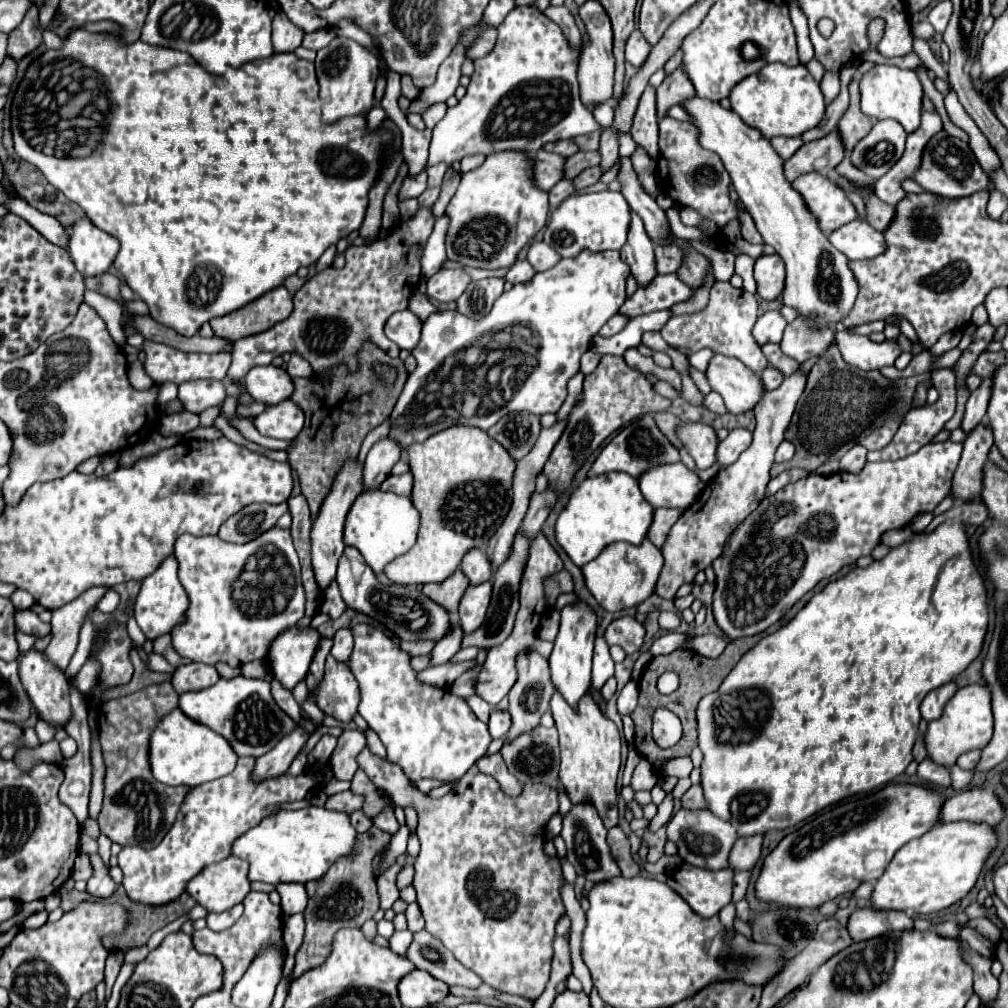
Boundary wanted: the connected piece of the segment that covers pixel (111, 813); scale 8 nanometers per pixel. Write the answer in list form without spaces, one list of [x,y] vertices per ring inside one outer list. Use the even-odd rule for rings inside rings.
[[[169,681],[153,683],[131,695],[109,699],[99,709],[99,735],[105,759],[105,797],[97,817],[99,829],[113,843],[137,845],[143,849],[155,847],[171,829],[175,815],[189,787],[165,787],[151,775],[147,761],[147,743],[157,721],[177,707],[177,691]]]

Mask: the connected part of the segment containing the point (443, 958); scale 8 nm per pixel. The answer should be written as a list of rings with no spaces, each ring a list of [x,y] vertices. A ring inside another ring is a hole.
[[[425,929],[415,933],[413,943],[407,951],[409,961],[423,971],[429,971],[435,979],[441,979],[449,987],[479,987],[483,981],[471,969],[463,967],[441,941],[431,937]]]

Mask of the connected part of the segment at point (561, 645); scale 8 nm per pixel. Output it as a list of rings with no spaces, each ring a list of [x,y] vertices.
[[[579,601],[577,605],[563,607],[563,611],[561,611],[561,629],[559,629],[559,635],[555,639],[555,649],[549,657],[551,679],[557,687],[557,691],[563,695],[563,699],[571,707],[575,707],[575,711],[577,711],[579,699],[583,695],[587,695],[589,689],[591,689],[591,659],[593,659],[595,627],[597,627],[595,613],[585,603]]]

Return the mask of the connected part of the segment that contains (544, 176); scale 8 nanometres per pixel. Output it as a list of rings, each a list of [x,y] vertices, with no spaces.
[[[539,149],[535,153],[535,183],[537,187],[549,191],[555,183],[563,179],[563,169],[565,169],[565,157],[547,153]]]

